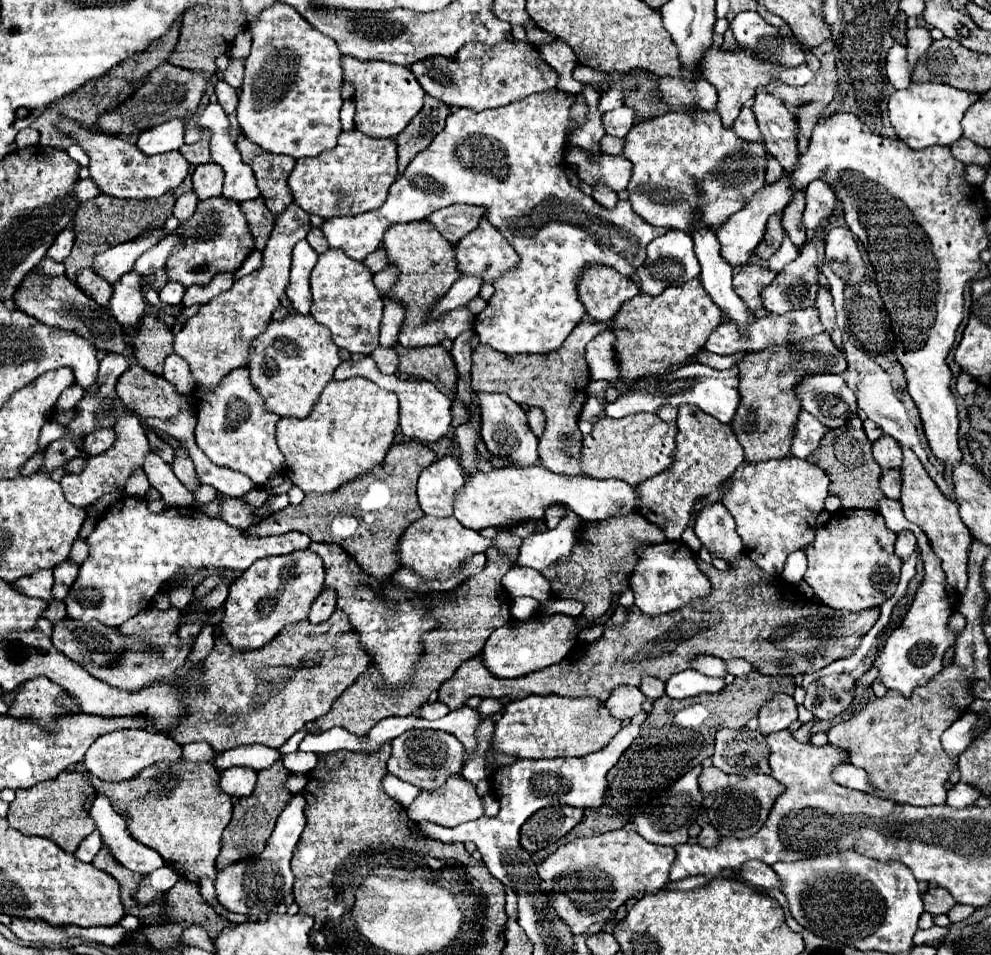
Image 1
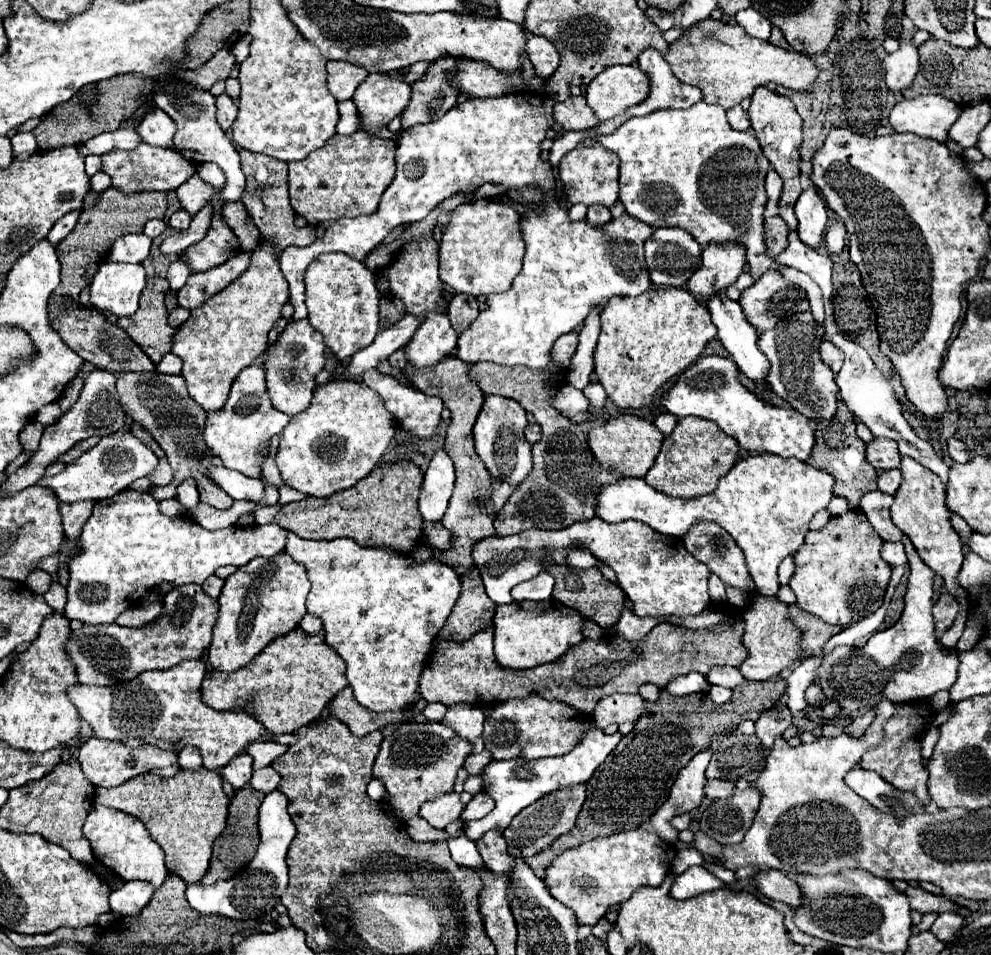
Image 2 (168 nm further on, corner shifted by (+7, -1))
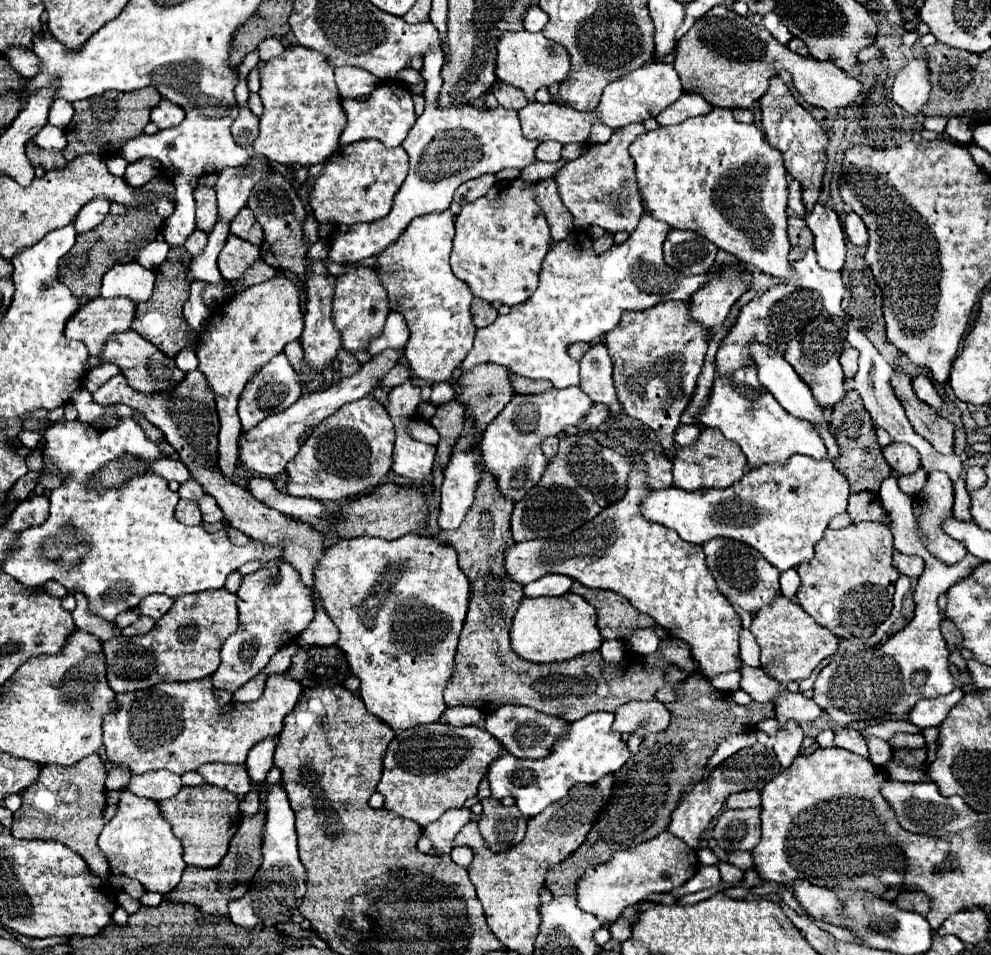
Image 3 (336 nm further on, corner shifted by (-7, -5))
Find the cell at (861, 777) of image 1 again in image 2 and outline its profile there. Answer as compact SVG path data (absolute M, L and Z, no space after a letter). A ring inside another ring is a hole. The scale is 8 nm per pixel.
M853 768L845 782L853 792L857 792L861 798L865 798L869 804L873 804L877 810L885 814L893 814L897 818L905 818L909 814L921 814L925 812L925 806L917 800L913 792L903 792L889 782L885 782L877 772Z

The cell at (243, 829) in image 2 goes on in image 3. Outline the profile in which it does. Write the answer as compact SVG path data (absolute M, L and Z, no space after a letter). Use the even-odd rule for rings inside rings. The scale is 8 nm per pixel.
M257 812L255 816L243 816L241 824L231 840L229 852L225 854L225 858L219 862L219 866L215 868L195 868L195 866L187 866L183 872L183 878L179 882L179 886L167 896L167 900L173 902L189 902L195 904L203 910L203 914L207 916L227 916L227 904L235 898L241 898L247 888L249 882L253 880L255 872L261 866L263 854L261 854L261 842L263 842L263 824L265 824L267 814L265 812Z

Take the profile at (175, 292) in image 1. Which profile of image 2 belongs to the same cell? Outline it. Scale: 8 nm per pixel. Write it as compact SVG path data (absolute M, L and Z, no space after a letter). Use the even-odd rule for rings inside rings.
M177 258L175 262L171 262L169 272L167 272L167 280L169 280L169 284L171 284L171 290L181 290L181 288L185 286L189 274L191 274L191 268L189 268L189 264L183 262L181 258Z

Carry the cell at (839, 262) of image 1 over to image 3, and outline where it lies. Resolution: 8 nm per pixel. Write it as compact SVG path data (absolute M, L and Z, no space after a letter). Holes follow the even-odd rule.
M849 212L847 216L845 216L845 236L849 238L849 242L851 244L855 244L855 246L863 246L863 244L867 244L867 228L865 228L865 224L863 224L863 220L855 214L855 212Z

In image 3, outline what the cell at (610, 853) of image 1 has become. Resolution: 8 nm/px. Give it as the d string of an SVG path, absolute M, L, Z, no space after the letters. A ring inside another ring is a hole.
M661 832L659 836L637 844L635 848L615 852L615 856L607 864L597 864L587 868L587 874L579 878L577 884L577 904L585 912L591 912L597 918L607 922L615 922L623 908L645 902L651 894L671 892L677 886L683 886L699 868L699 858L693 848L689 848L683 840L671 836L671 832Z

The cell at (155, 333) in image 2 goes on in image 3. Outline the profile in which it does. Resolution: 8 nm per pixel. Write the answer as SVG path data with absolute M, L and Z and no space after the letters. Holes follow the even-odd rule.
M183 246L171 248L167 260L159 268L155 268L155 276L157 280L155 280L153 296L145 304L137 306L131 328L139 332L145 340L149 340L153 346L157 346L163 354L175 358L179 350L191 344L191 326L187 324L187 320L183 320L183 304L189 296L189 284L191 284L187 276L187 266L183 264Z

